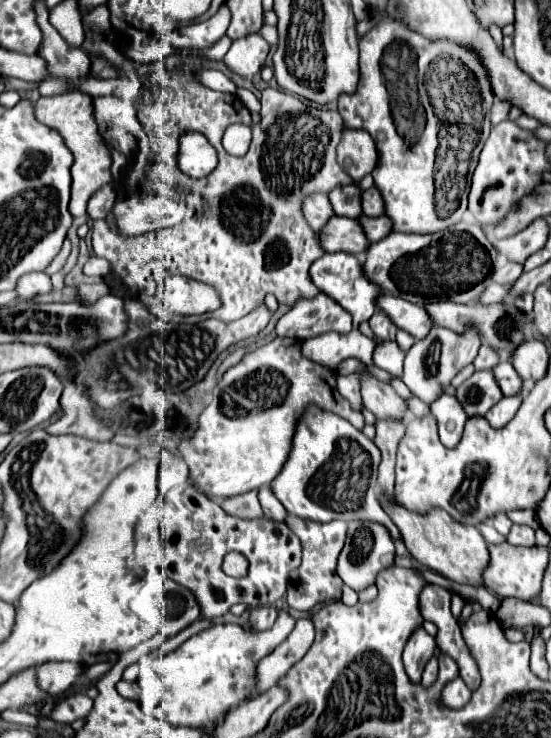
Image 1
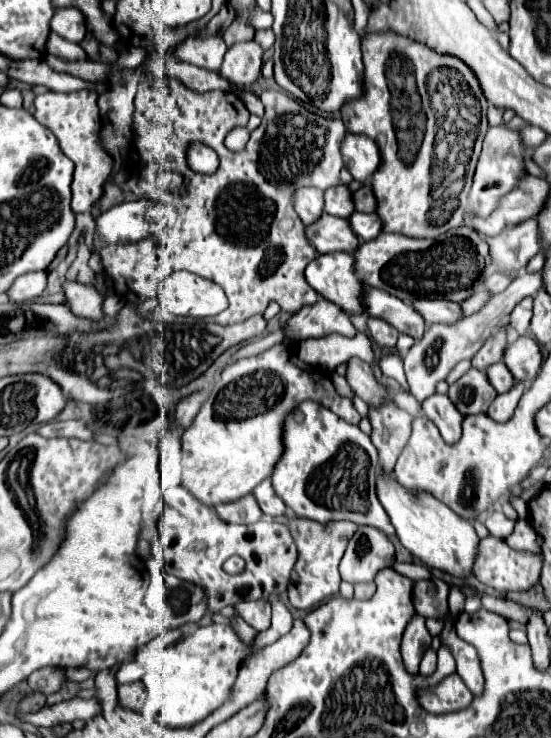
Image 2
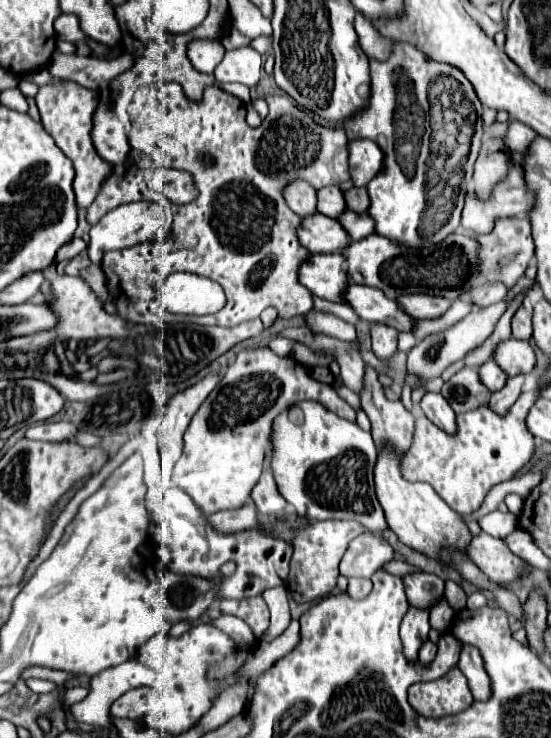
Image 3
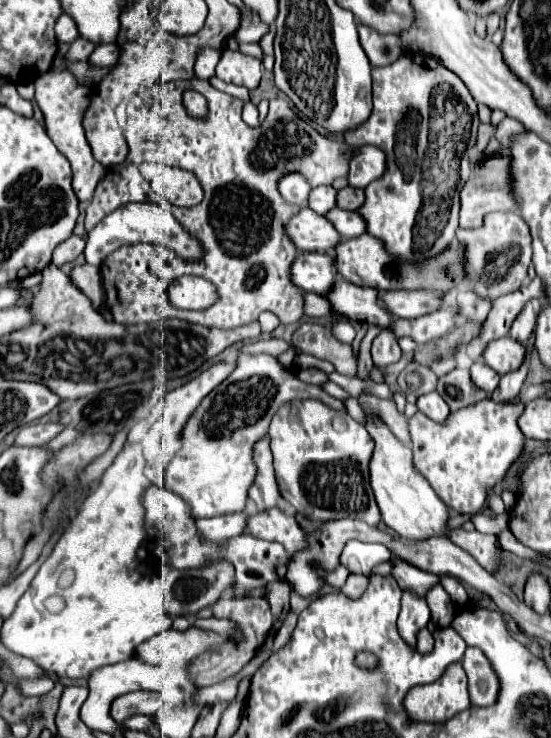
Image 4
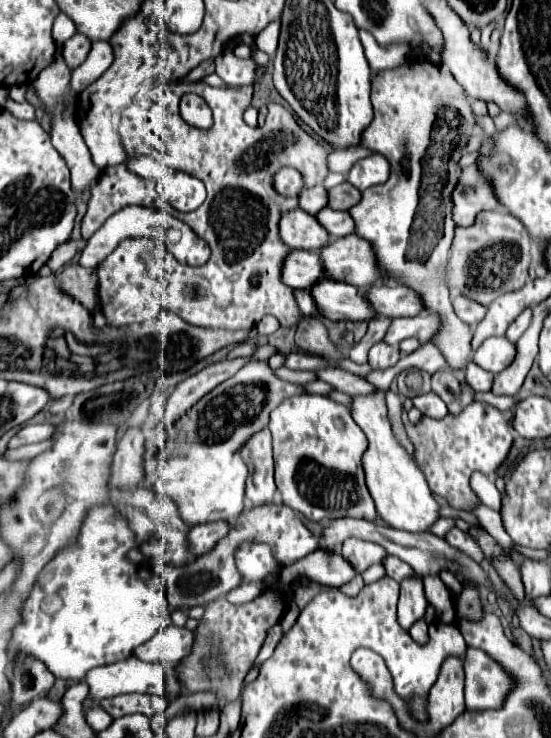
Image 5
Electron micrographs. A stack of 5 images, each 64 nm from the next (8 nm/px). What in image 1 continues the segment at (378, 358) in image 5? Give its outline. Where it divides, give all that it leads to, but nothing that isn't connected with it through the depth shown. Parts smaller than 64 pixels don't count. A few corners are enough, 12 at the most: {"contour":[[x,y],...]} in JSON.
{"contour":[[378,314],[368,320],[376,340],[394,340],[398,328]]}

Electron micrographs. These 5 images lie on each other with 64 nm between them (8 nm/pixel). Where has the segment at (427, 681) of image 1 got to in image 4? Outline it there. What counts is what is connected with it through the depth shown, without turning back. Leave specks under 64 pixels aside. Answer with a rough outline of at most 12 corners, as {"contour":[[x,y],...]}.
{"contour":[[428,628],[416,634],[418,652],[430,652],[434,638]]}

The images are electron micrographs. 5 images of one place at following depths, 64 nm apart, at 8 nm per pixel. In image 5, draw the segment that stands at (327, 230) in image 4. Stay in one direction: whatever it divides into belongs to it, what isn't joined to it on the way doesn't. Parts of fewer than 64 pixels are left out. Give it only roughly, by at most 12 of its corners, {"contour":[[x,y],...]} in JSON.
{"contour":[[298,208],[282,214],[286,246],[318,252],[330,236]]}

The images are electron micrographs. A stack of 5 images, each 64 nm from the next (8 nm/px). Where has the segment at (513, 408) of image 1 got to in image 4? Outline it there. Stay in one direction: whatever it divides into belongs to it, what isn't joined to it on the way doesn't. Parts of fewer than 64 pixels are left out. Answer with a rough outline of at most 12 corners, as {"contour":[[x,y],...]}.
{"contour":[[534,332],[526,342],[526,356],[518,370],[500,378],[492,392],[494,402],[506,402],[518,396],[526,372],[528,360],[534,350]]}

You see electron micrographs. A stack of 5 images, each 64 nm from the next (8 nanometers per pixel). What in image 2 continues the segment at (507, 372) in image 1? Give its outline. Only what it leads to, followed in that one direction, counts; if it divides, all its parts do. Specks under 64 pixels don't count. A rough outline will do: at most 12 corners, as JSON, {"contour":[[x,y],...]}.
{"contour":[[502,362],[488,366],[486,376],[496,392],[506,392],[514,376]]}

